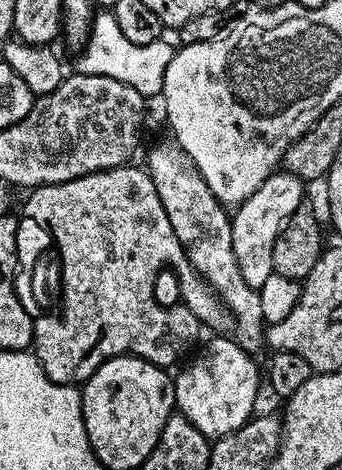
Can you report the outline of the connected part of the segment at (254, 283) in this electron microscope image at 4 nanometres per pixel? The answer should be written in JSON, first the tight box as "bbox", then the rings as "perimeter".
{"bbox":[231,170,306,290],"perimeter":[[[278,170],[272,176],[266,178],[263,186],[251,194],[241,204],[236,205],[231,219],[231,246],[235,250],[235,262],[239,266],[239,274],[243,274],[247,286],[258,290],[271,278],[273,263],[271,262],[271,250],[275,250],[275,238],[279,238],[281,228],[291,214],[306,199],[305,188],[306,181],[300,180],[295,174]]]}

